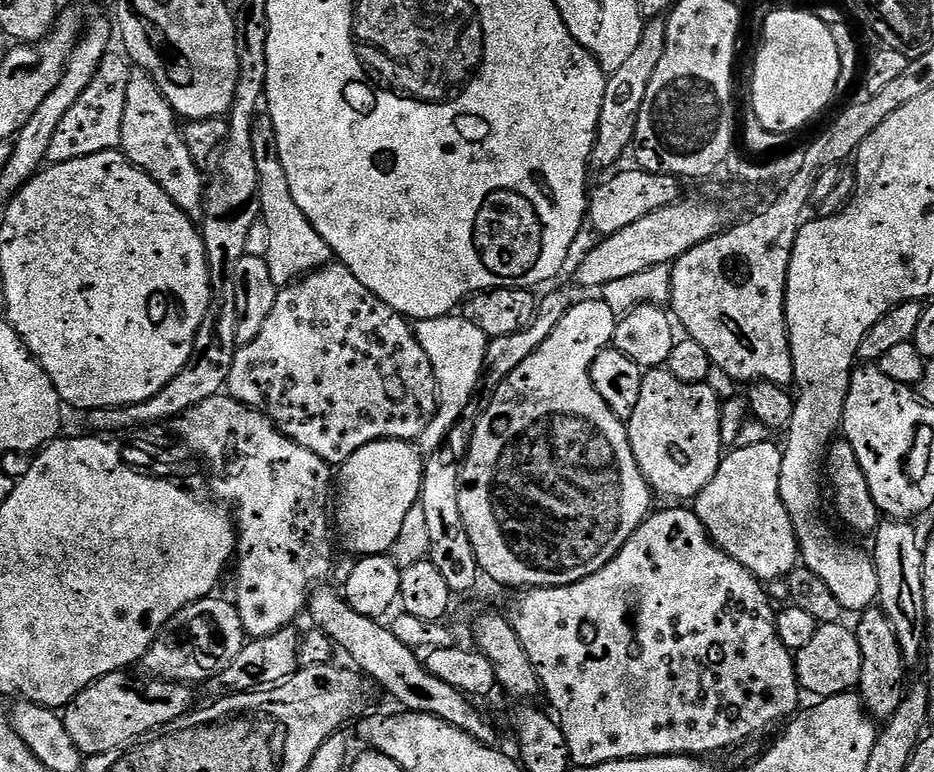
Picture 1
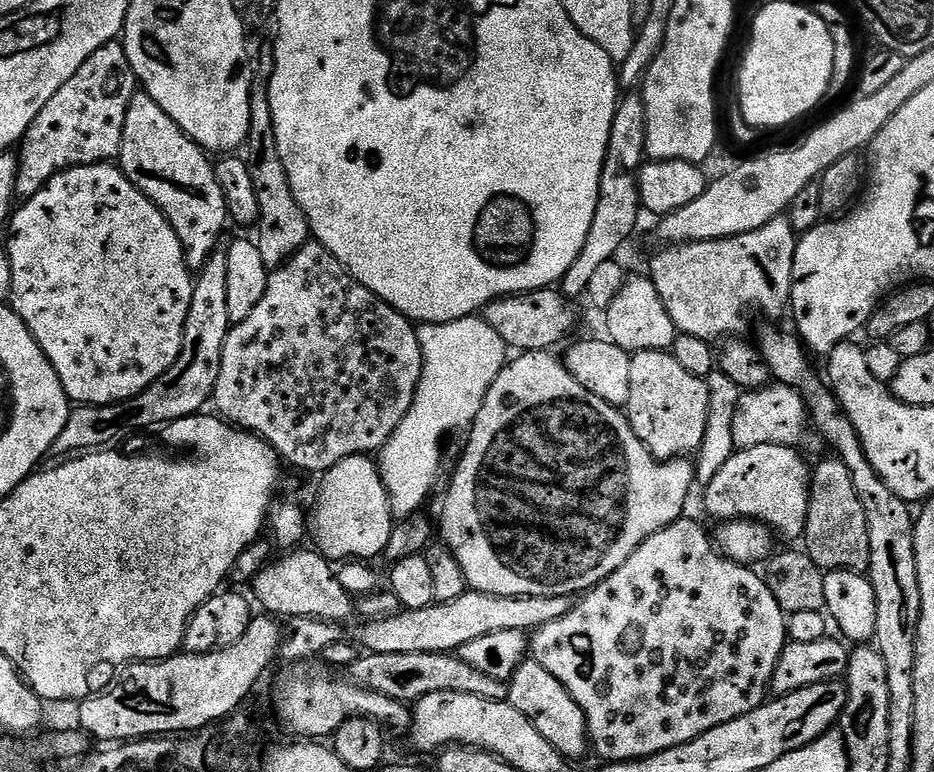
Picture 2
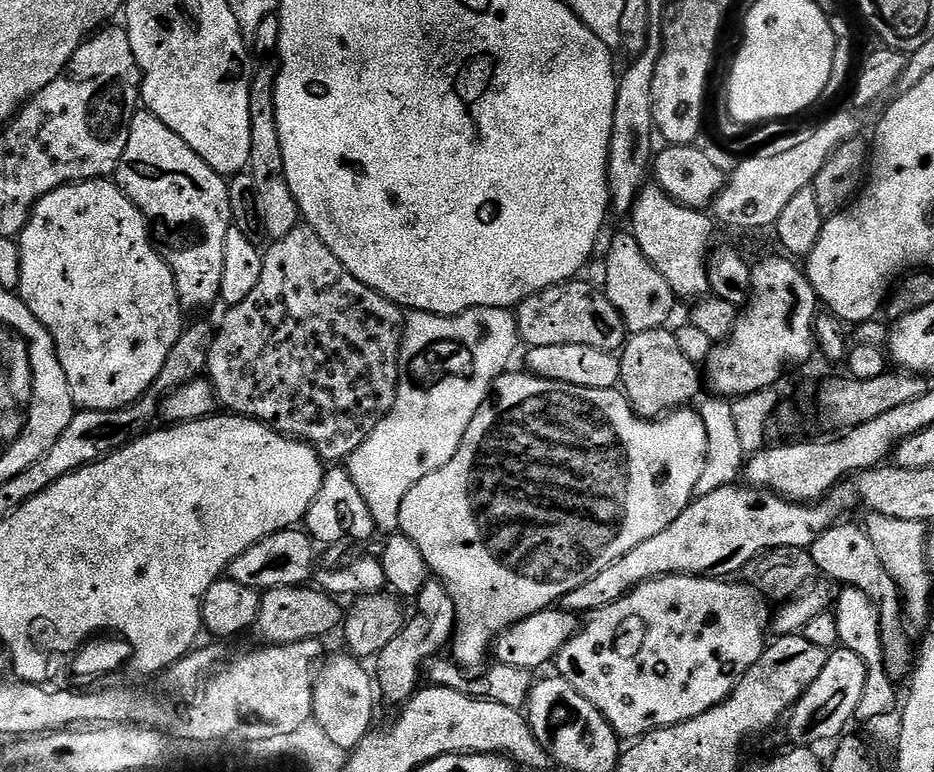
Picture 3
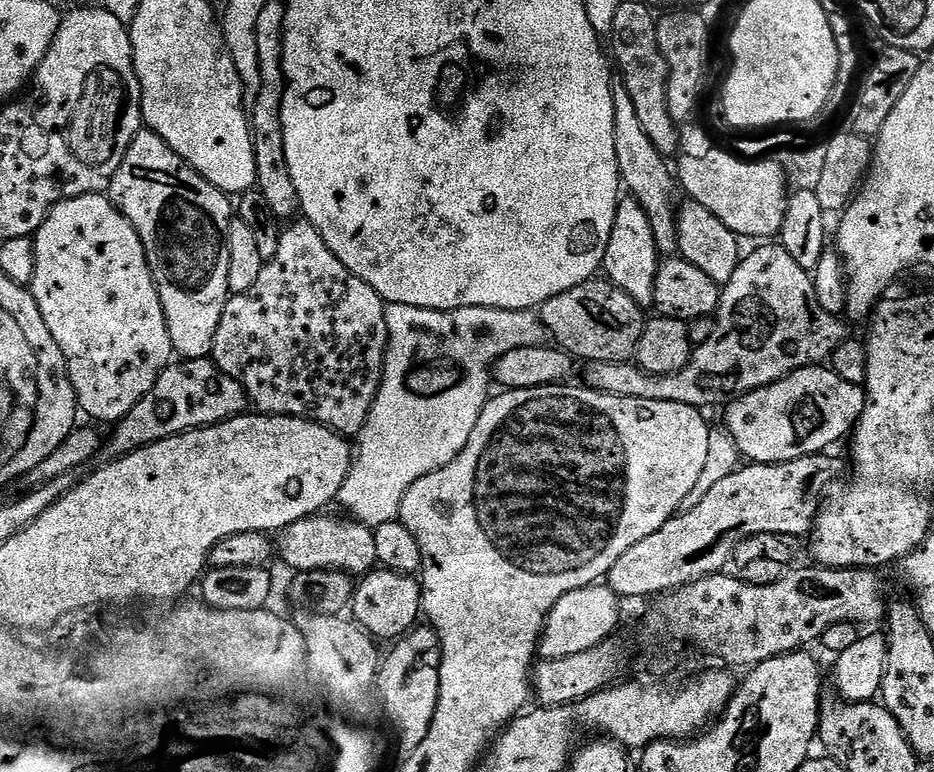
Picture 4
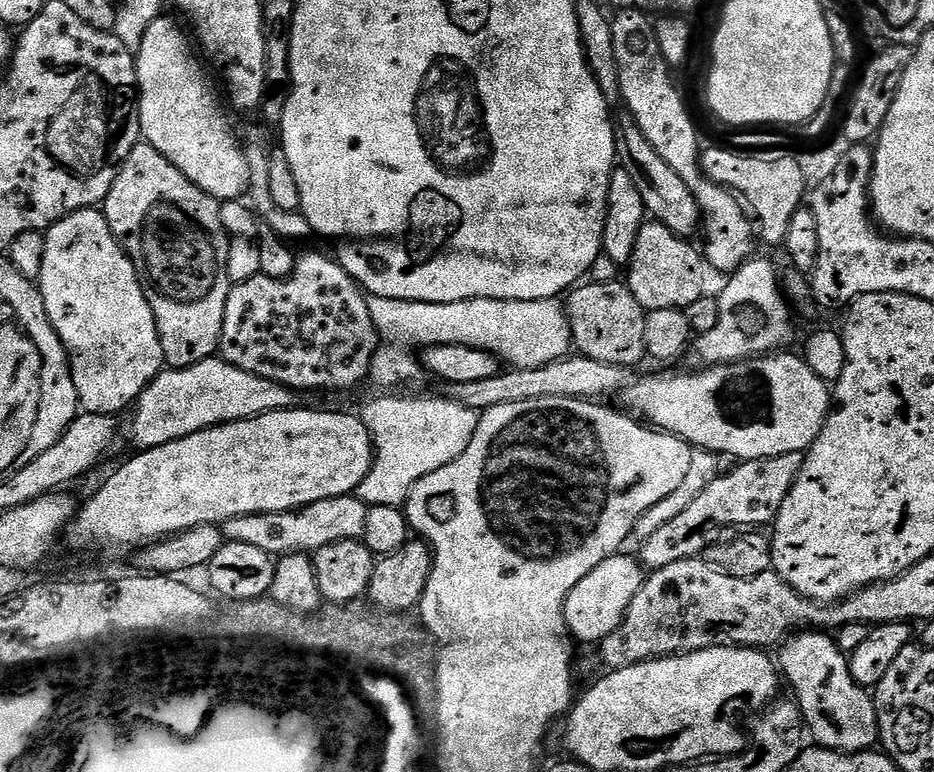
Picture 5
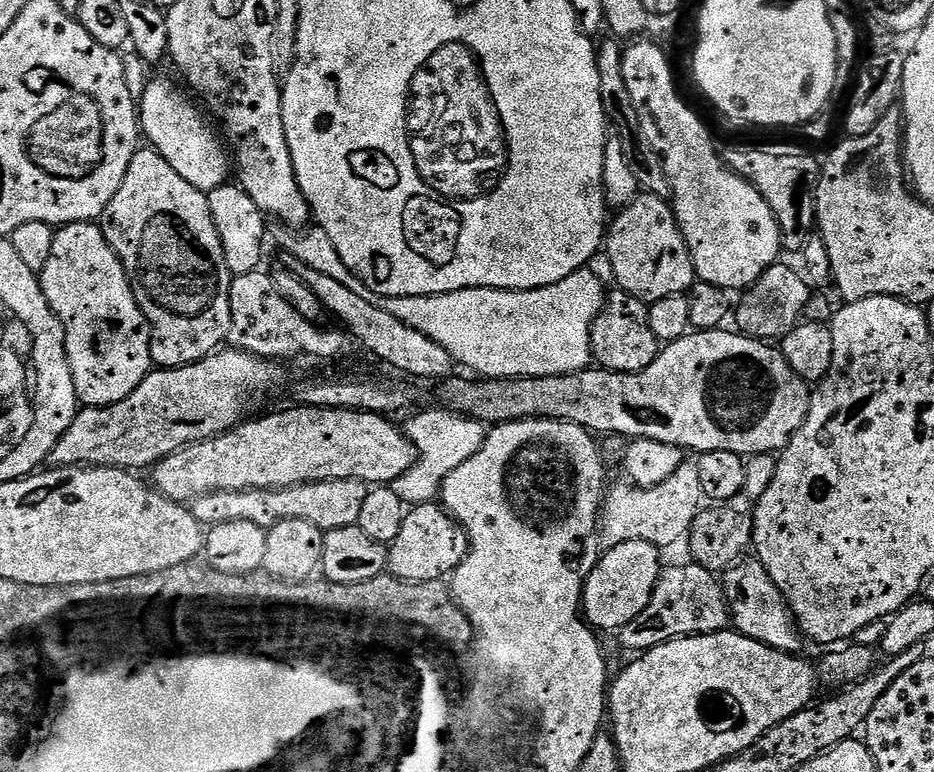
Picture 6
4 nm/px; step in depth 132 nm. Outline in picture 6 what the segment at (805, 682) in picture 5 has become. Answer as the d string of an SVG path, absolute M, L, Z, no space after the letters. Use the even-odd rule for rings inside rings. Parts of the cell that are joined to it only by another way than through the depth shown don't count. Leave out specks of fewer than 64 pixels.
M745 558L739 564L733 564L723 573L722 583L735 631L766 646L777 648L780 652L796 654L801 651L800 647L806 644L806 640L801 633L800 625L794 622L789 606L784 601L784 595L780 593L778 586L774 586L770 574L766 574L759 560Z

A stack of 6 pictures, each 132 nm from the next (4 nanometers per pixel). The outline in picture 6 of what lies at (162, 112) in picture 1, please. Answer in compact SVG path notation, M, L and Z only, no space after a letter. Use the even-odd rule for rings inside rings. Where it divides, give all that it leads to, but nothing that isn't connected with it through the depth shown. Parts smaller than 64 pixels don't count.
M148 146L137 150L126 170L126 178L122 178L122 186L118 186L118 194L114 194L114 198L110 198L110 206L106 206L106 210L100 215L98 223L106 242L110 242L114 254L118 254L118 258L128 275L130 286L134 290L134 298L138 302L142 314L148 319L148 327L152 329L152 363L157 369L181 368L187 364L205 360L231 337L230 290L234 277L226 266L226 258L222 254L222 238L218 238L214 218L210 218L210 202L207 195L198 191L194 186L190 186L190 182L186 182L186 178L182 178L182 174L178 174L178 170L174 170L174 166L170 166L170 162L166 162L166 158L162 158Z

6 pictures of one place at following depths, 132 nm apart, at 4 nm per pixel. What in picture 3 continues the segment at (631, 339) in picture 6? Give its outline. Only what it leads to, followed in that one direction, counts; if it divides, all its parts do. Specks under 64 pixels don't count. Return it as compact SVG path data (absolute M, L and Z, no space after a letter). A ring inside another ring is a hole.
M580 282L556 284L523 300L514 312L519 339L525 340L528 348L573 344L598 346L607 352L623 349L630 333L616 307L599 287L576 283Z

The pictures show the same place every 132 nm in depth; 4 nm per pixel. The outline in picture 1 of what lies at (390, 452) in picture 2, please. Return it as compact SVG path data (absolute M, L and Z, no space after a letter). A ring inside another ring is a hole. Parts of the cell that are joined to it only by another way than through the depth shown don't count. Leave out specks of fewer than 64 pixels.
M460 314L417 320L414 331L422 350L426 350L426 358L430 358L430 366L434 366L436 379L436 417L426 426L418 441L419 447L429 454L440 447L448 431L466 410L483 374L483 360L490 338L482 329L474 326L474 322L465 320Z

